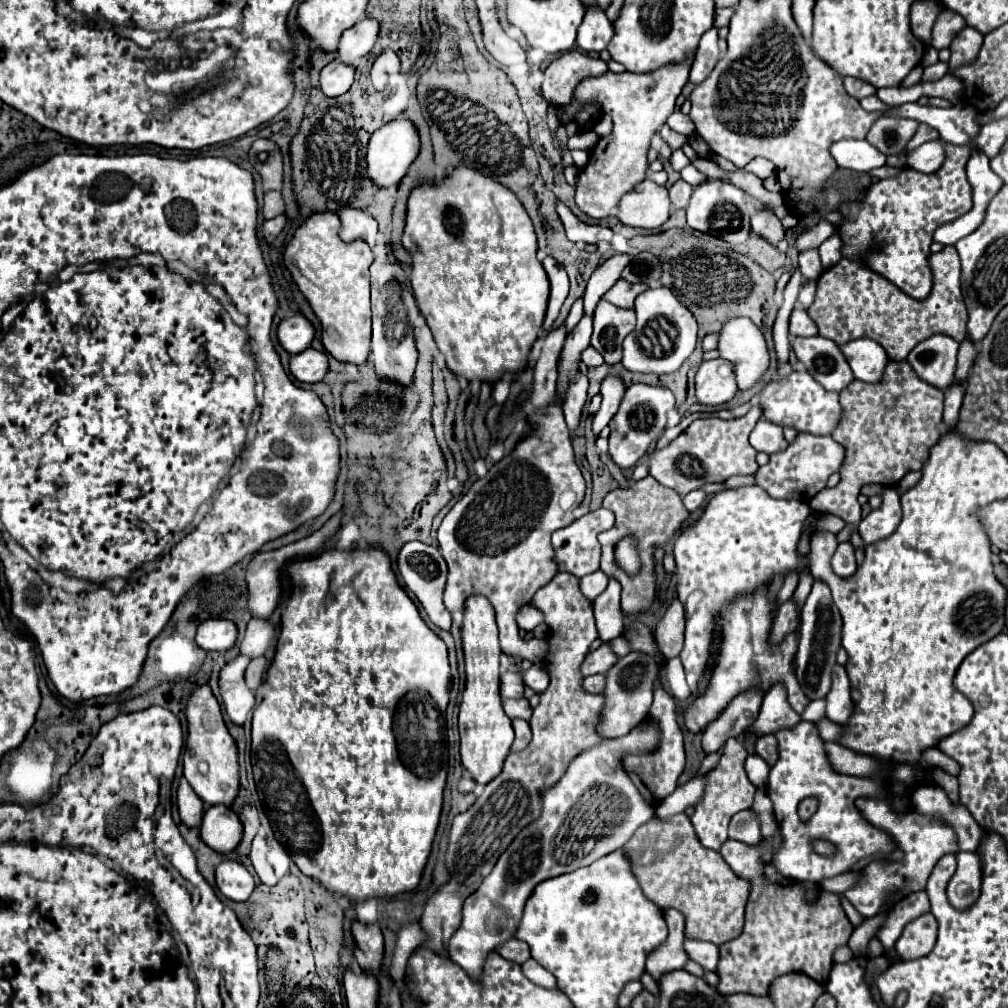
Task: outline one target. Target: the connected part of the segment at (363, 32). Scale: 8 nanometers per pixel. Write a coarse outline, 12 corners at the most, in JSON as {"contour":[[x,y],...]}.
{"contour":[[362,19],[338,45],[336,63],[356,65],[378,39],[380,25]]}

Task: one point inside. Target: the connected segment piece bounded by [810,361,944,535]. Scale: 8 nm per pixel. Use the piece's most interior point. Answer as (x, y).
(888, 429)

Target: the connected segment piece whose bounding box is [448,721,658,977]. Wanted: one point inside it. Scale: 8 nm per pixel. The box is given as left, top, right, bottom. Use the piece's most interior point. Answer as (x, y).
(491, 914)

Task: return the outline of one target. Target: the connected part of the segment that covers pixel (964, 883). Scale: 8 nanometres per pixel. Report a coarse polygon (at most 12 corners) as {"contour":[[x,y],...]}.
{"contour":[[976,853],[958,855],[958,869],[946,889],[956,909],[980,895],[982,861]]}

